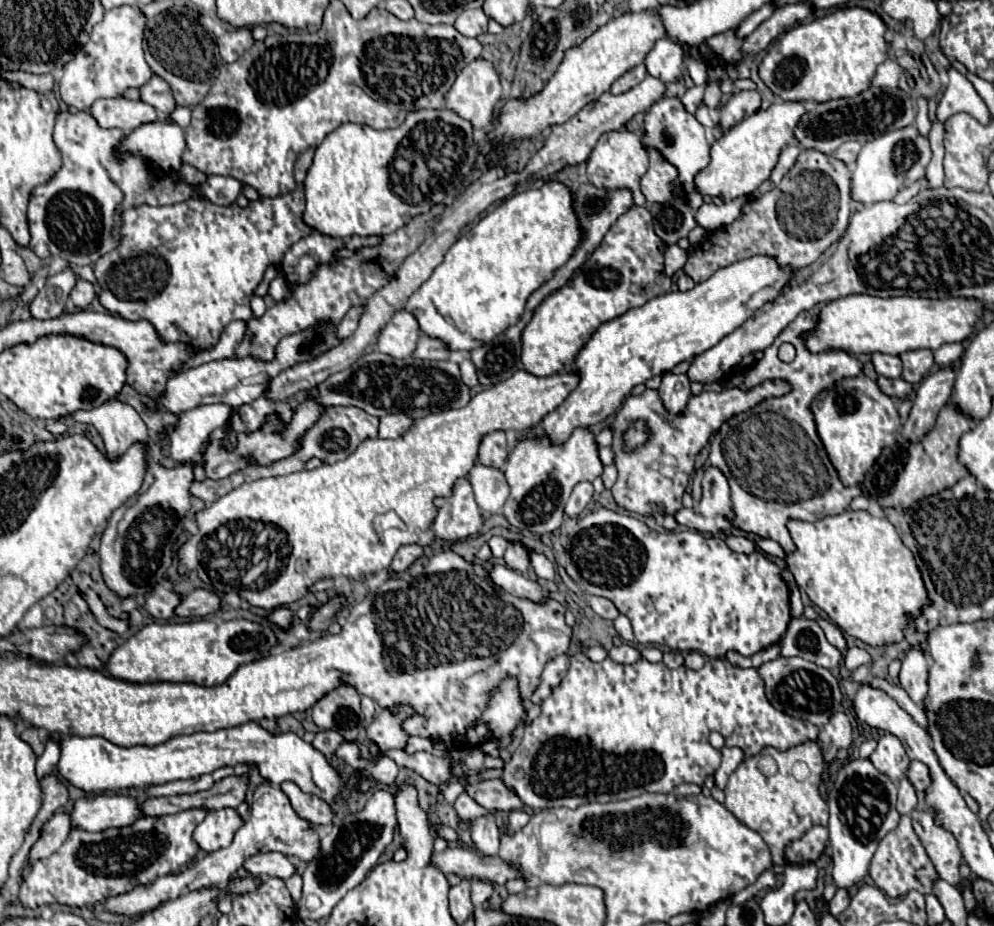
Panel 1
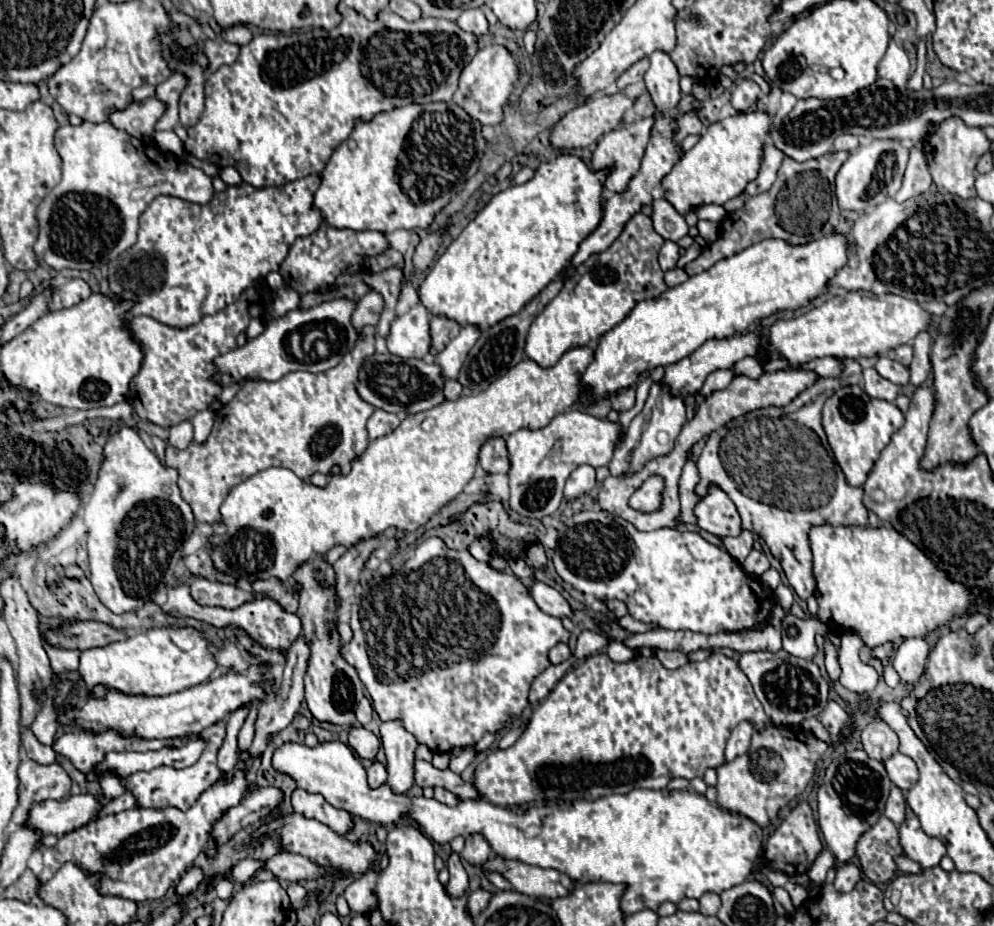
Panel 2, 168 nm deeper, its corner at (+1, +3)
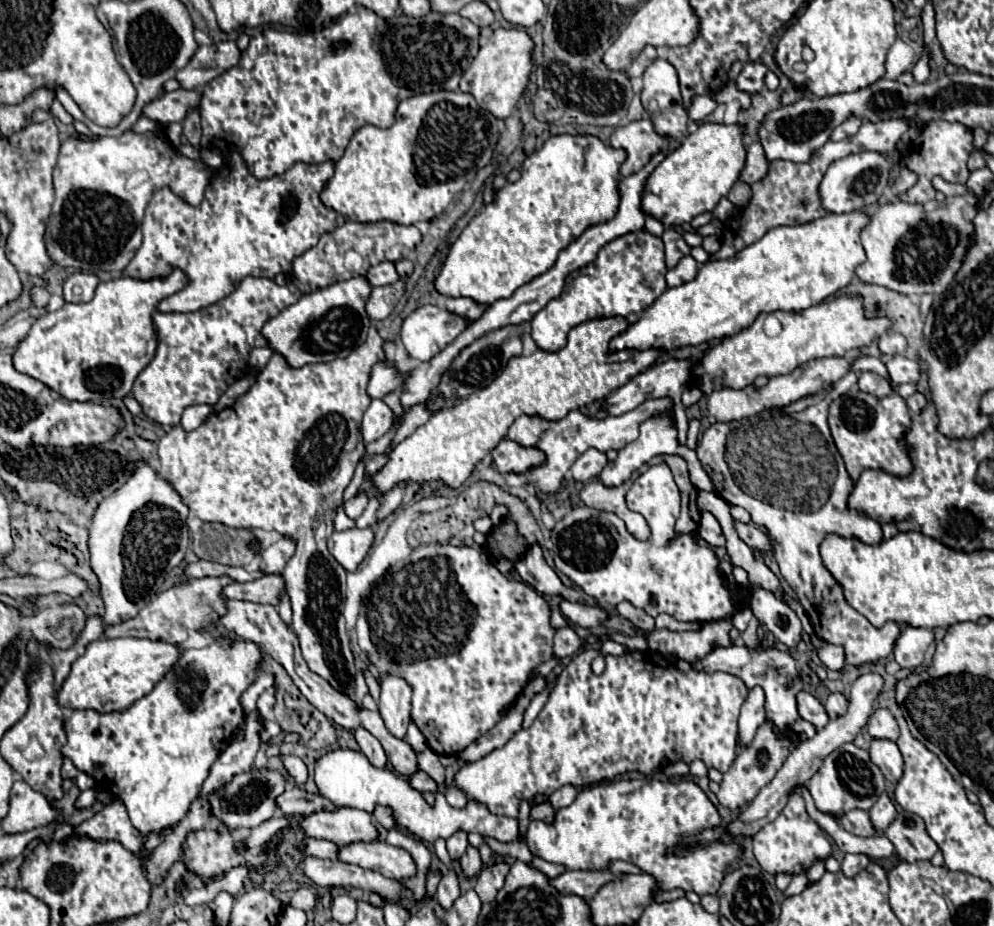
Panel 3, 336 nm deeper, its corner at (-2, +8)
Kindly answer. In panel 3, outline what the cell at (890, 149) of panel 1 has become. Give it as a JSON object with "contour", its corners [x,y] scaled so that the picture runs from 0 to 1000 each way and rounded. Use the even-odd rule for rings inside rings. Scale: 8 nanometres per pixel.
{"contour":[[[868,163],[862,167],[852,167],[850,172],[836,176],[824,200],[826,224],[834,230],[854,230],[854,228],[864,228],[872,221],[882,219],[882,215],[892,204],[894,185],[896,185],[896,178],[892,176],[890,167],[882,163]]]}

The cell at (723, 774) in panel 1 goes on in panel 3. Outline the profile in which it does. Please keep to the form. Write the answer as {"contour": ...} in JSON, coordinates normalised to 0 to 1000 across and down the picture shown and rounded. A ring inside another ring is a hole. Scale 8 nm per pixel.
{"contour":[[[766,742],[754,744],[743,774],[743,805],[749,807],[758,800],[760,789],[770,781],[770,751]]]}

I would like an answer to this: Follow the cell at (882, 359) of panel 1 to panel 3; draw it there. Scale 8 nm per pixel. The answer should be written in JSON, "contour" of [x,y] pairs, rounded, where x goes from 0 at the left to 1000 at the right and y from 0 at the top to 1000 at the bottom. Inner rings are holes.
{"contour":[[[900,383],[892,390],[892,398],[896,409],[906,416],[906,414],[925,414],[925,405],[927,405],[927,396],[923,390],[916,390],[908,383]]]}

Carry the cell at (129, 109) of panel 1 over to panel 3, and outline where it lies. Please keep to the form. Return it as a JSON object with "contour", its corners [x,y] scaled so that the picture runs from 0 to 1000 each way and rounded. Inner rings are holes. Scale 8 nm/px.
{"contour":[[[178,96],[172,100],[166,100],[164,105],[150,111],[144,120],[146,126],[160,131],[160,133],[182,133],[190,120],[198,118],[202,109],[202,100],[196,96]]]}

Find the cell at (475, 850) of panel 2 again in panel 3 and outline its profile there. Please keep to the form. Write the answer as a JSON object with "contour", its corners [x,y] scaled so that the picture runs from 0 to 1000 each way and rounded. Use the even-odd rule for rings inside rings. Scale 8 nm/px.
{"contour":[[[470,915],[470,919],[466,921],[466,925],[462,928],[462,932],[464,932],[464,938],[466,938],[466,945],[470,947],[470,949],[474,949],[474,947],[478,947],[482,941],[484,941],[484,936],[486,936],[486,932],[484,932],[484,925],[482,925],[482,919],[478,917],[478,915]]]}

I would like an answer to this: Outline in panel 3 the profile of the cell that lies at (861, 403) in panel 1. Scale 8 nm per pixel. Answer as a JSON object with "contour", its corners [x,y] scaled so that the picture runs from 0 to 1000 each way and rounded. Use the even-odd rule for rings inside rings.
{"contour":[[[858,416],[848,429],[840,431],[834,440],[836,470],[858,519],[864,517],[868,506],[886,506],[900,515],[912,515],[919,509],[914,483],[910,481],[914,459],[916,448],[906,427],[892,427],[884,431],[864,422],[862,416]]]}

